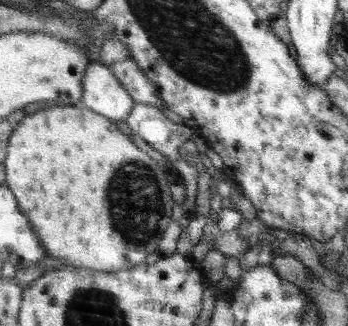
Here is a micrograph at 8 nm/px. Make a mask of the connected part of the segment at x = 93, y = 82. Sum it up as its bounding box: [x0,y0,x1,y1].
[81,61,135,121]

